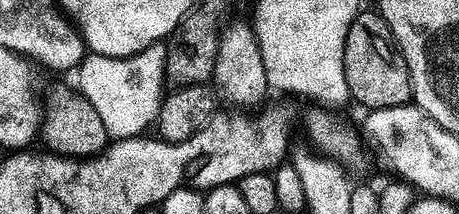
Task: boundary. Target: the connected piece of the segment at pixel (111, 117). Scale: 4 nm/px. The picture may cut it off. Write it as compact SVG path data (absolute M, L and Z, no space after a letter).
M155 43L149 49L143 49L141 53L137 53L134 57L120 58L94 55L84 61L80 68L80 74L82 74L81 96L85 97L86 102L94 108L96 115L100 115L107 134L111 138L120 141L128 140L131 137L143 136L148 131L145 129L152 128L153 130L155 128L164 100L162 87L164 88L167 84L167 56L167 46L162 43Z

